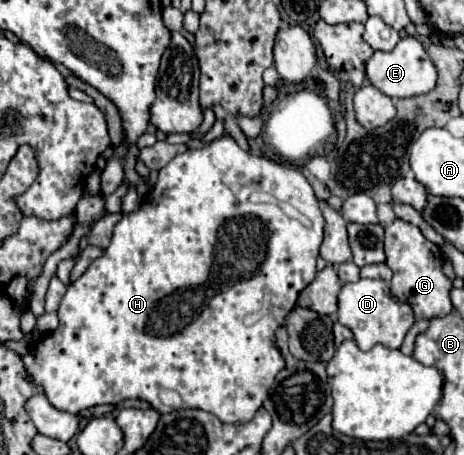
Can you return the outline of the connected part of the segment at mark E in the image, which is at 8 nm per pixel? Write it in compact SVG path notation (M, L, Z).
M405 37L397 43L393 51L373 53L373 57L367 61L367 77L373 87L377 87L379 91L383 91L393 99L399 99L399 97L425 95L427 91L433 91L437 83L437 69L429 59L425 47L415 37Z

